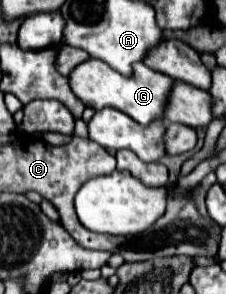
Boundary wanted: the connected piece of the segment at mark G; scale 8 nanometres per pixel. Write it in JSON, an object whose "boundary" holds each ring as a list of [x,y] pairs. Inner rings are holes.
{"boundary":[[[91,58],[85,64],[79,64],[69,74],[71,90],[75,92],[75,96],[79,96],[79,100],[83,100],[85,106],[89,106],[93,110],[101,110],[105,106],[111,106],[115,110],[125,112],[127,116],[131,116],[139,124],[147,126],[153,120],[159,120],[165,116],[165,110],[169,104],[169,92],[175,82],[169,76],[155,72],[145,64],[135,64],[133,70],[135,70],[133,76],[121,76],[113,68],[109,68],[109,64],[105,64],[103,60]]]}

